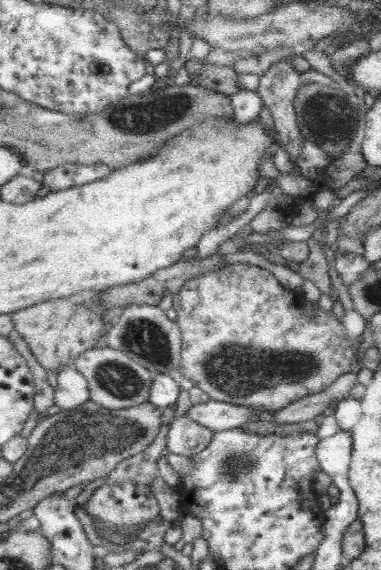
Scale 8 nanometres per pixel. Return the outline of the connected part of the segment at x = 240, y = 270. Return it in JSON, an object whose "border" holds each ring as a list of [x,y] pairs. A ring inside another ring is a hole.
{"border":[[[245,263],[223,265],[213,271],[206,271],[197,277],[192,277],[173,295],[171,307],[176,313],[174,322],[179,328],[182,341],[180,345],[180,362],[176,375],[178,378],[189,379],[193,386],[198,387],[208,395],[209,400],[252,407],[259,409],[259,411],[267,410],[273,413],[275,410],[285,407],[285,404],[291,403],[300,397],[323,391],[330,383],[333,383],[333,380],[338,375],[350,371],[349,363],[351,363],[351,358],[354,357],[353,351],[356,339],[348,340],[345,338],[341,319],[339,321],[335,318],[331,310],[328,312],[321,310],[316,302],[312,304],[303,299],[303,297],[301,297],[301,302],[297,302],[294,291],[288,290],[287,287],[282,287],[271,272],[258,266],[251,266],[251,264]]]}

